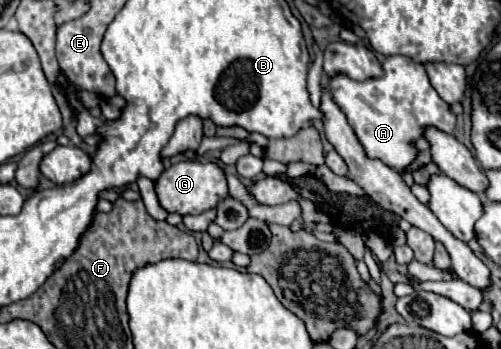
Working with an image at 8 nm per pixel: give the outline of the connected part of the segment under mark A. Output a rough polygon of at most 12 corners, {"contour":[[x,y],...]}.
{"contour":[[388,56],[382,78],[330,78],[368,156],[400,172],[426,126],[452,130],[424,66]]}

